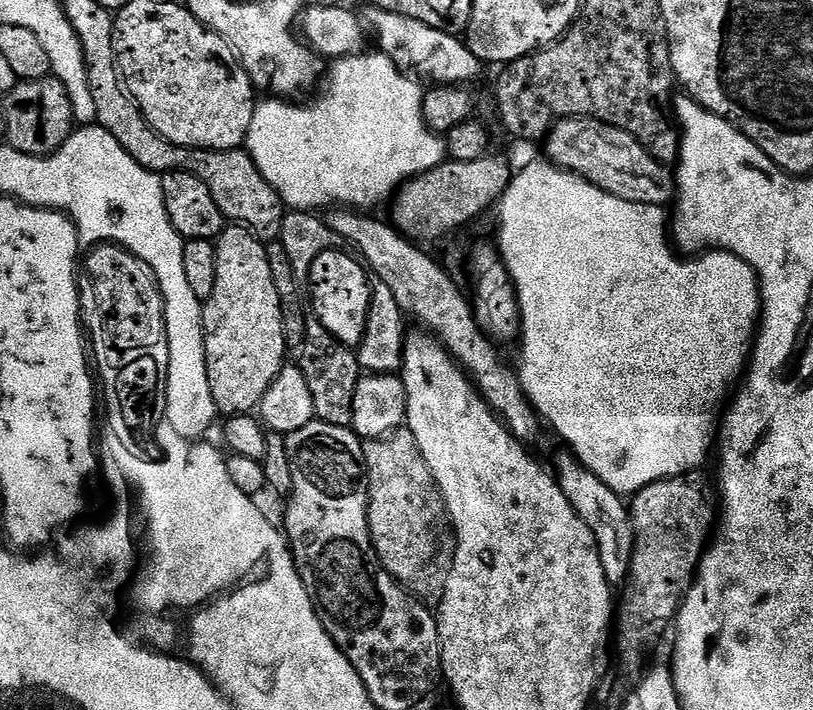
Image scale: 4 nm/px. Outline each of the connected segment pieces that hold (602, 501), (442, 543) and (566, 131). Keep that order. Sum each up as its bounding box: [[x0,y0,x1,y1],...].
[[554,450,634,586],[364,426,456,606],[546,118,676,206]]

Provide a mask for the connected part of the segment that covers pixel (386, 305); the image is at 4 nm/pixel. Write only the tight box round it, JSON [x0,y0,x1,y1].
[298,275,408,427]

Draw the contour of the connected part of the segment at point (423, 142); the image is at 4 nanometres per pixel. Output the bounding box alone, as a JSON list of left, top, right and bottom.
[246,50,445,213]

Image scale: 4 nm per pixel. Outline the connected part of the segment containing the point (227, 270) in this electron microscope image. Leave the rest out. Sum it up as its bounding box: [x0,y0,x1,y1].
[203,227,286,418]

